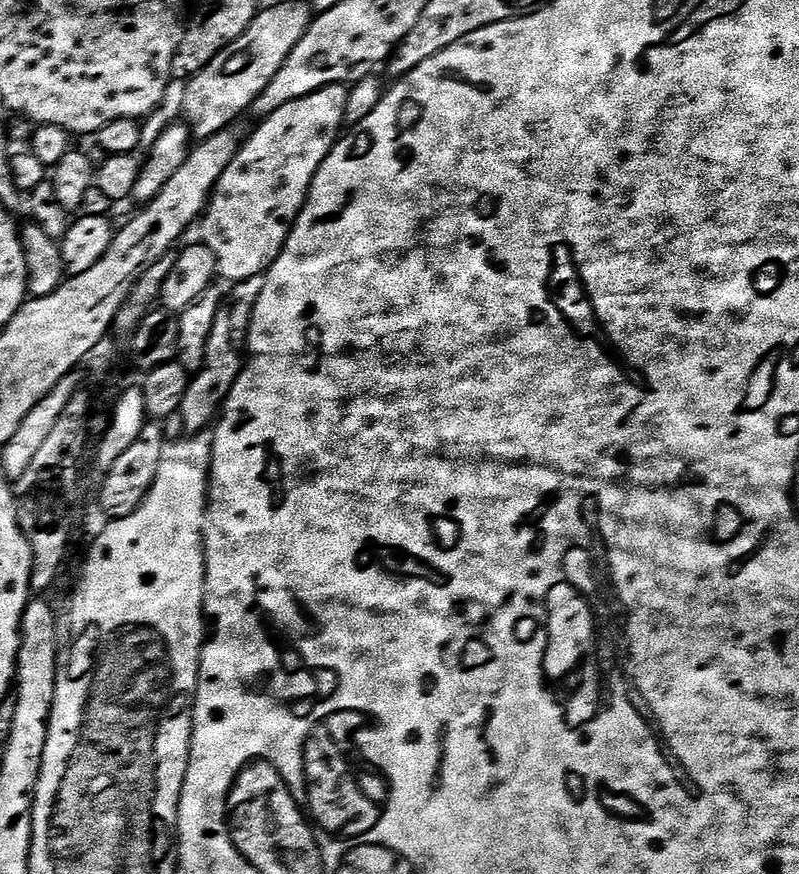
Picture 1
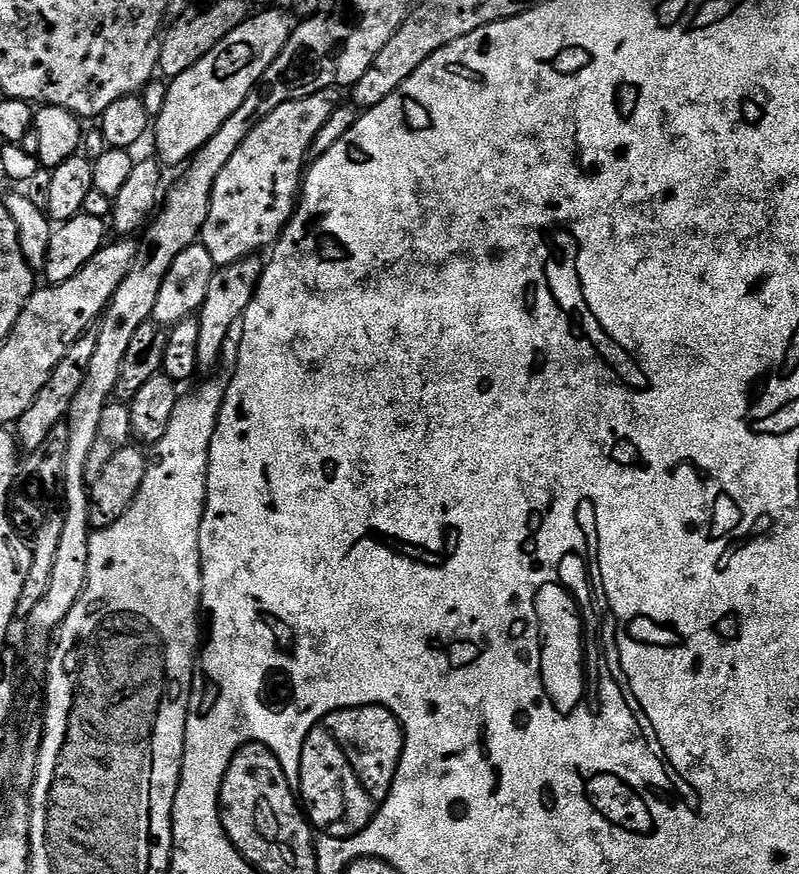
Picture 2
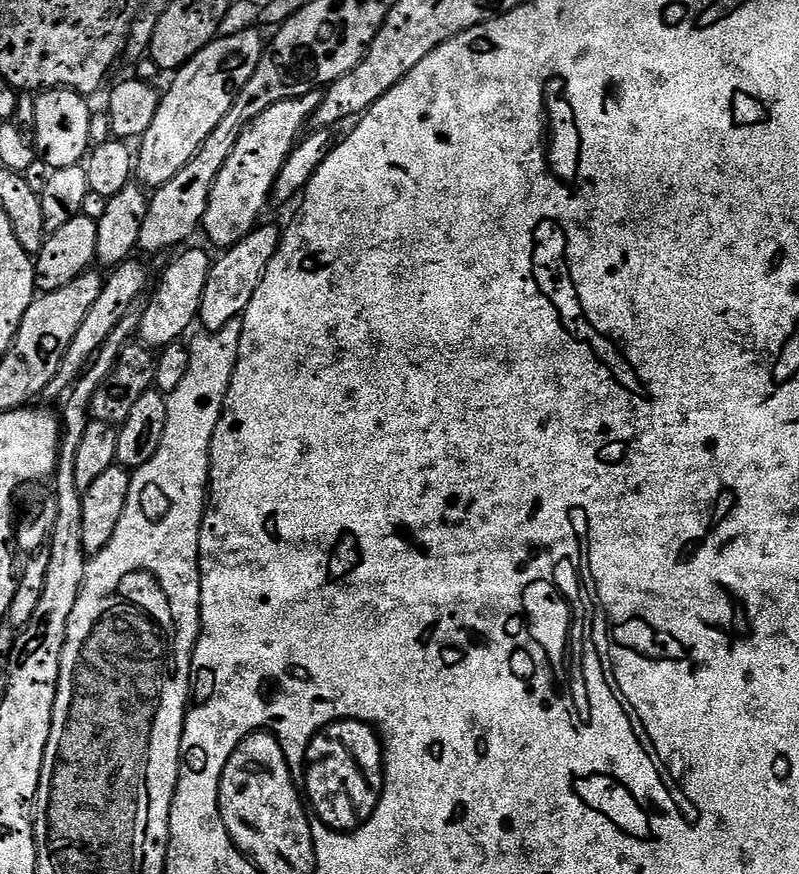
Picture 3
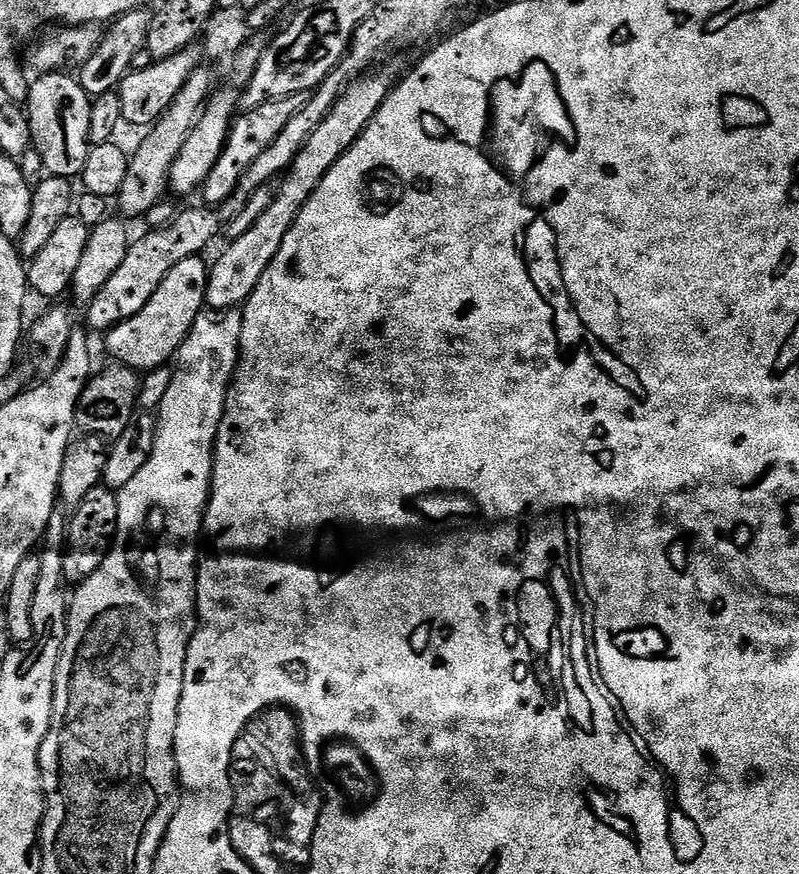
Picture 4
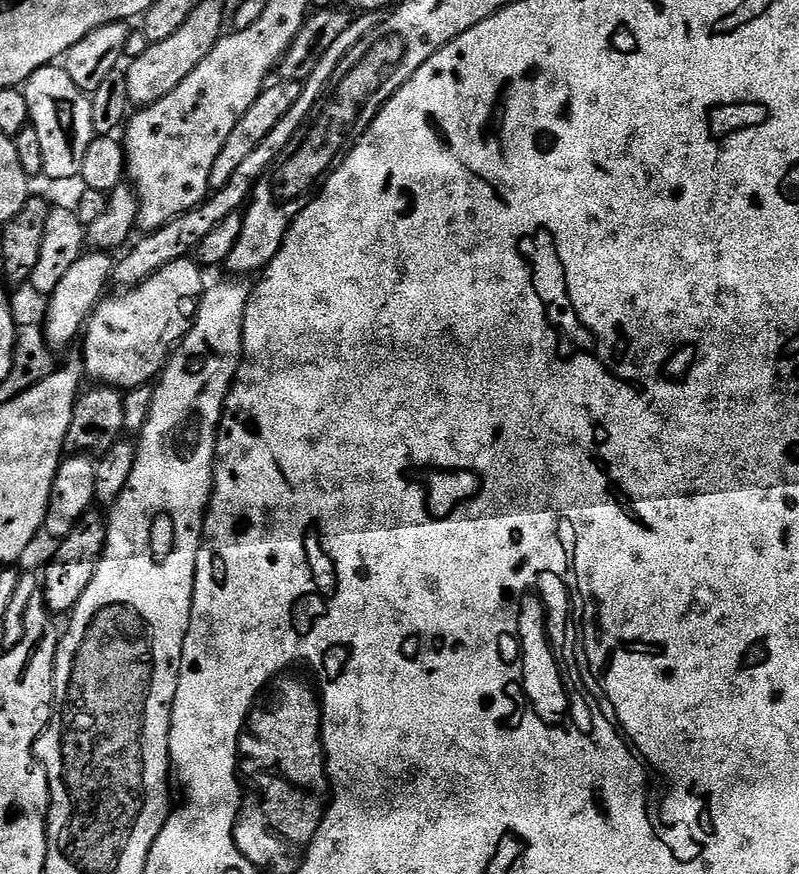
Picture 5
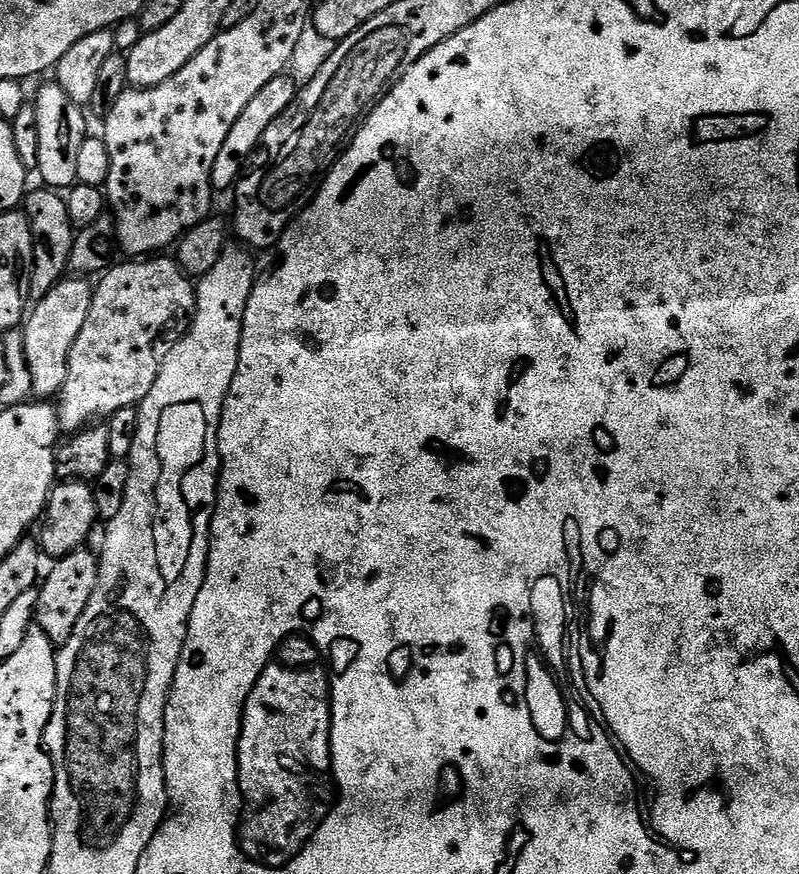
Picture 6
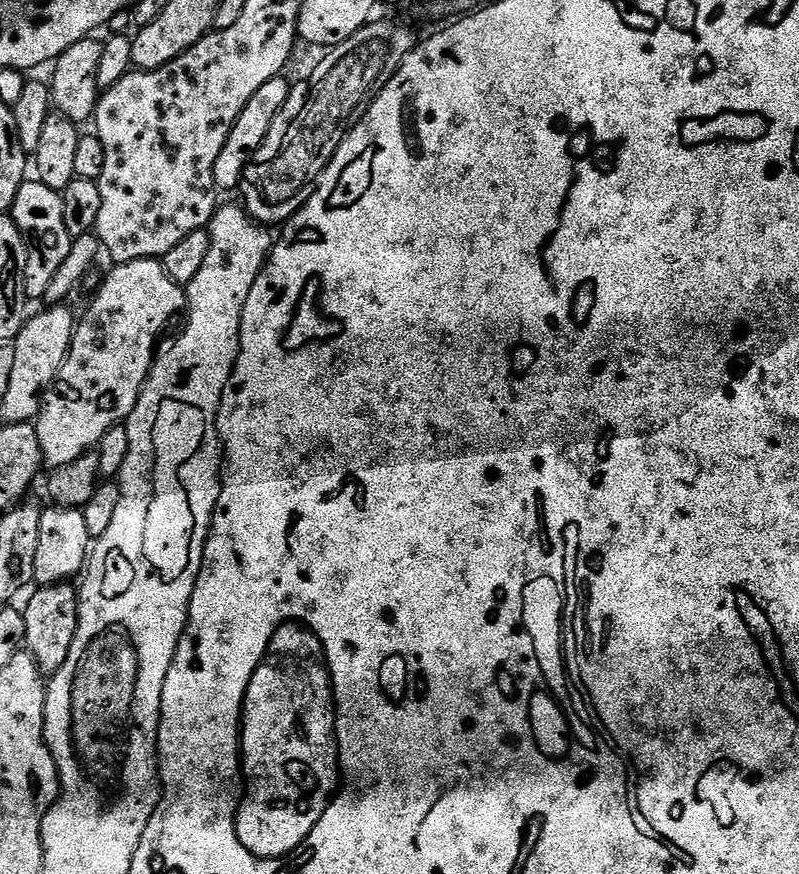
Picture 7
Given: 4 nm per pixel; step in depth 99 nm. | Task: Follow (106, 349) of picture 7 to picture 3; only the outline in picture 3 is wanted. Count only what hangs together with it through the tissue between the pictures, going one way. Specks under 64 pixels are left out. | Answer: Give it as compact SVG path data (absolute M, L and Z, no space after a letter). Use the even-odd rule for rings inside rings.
M189 247L187 250L184 250L189 250L189 252L182 253L181 256L165 270L164 277L161 278L160 285L157 286L156 293L152 296L152 301L150 301L148 305L146 305L147 303L143 305L138 336L145 345L151 346L153 349L159 350L166 344L177 343L177 341L183 337L180 335L182 335L191 324L195 325L197 323L200 314L202 294L206 290L206 278L210 274L214 260L213 257L208 257L202 249L191 248L192 247Z

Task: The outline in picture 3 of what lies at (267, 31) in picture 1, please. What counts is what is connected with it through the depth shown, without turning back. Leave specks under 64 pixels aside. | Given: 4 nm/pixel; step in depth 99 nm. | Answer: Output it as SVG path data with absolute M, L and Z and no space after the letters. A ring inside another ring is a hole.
M252 28L221 35L209 42L193 60L187 60L171 77L172 85L163 89L158 111L150 129L138 142L134 160L134 176L141 185L155 190L170 182L194 154L210 138L214 126L226 118L234 98L250 82L258 62L264 57L266 40Z

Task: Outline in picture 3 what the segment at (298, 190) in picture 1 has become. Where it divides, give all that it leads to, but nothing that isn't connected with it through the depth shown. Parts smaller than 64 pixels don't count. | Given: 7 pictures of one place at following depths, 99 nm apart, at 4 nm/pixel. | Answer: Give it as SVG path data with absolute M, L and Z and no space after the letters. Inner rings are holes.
M317 90L286 102L274 102L270 110L262 110L262 114L242 130L234 151L230 158L226 158L226 166L222 166L210 190L210 202L202 225L203 231L212 232L208 236L210 243L217 244L220 250L233 248L237 240L246 238L246 234L261 223L260 215L269 207L269 196L279 171L301 139L303 128L309 127L314 110L318 110L323 97L324 92ZM216 232L236 233L219 236Z

